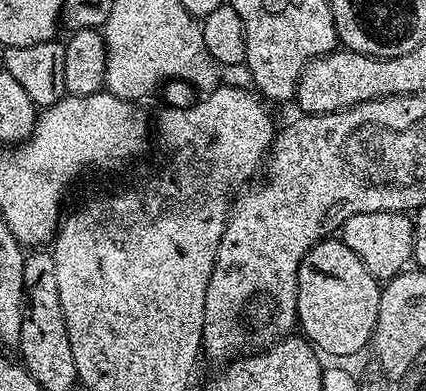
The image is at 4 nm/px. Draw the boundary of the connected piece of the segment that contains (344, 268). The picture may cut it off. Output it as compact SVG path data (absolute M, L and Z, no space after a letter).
M340 238L320 239L297 270L297 321L304 338L322 356L357 355L370 346L379 317L382 284Z

